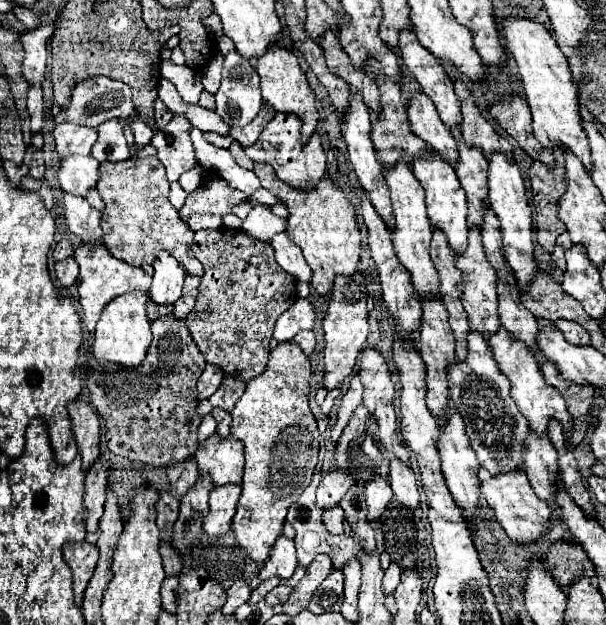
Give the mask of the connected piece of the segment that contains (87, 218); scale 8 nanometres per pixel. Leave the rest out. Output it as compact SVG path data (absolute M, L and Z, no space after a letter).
M64 194L64 214L70 232L74 232L84 244L104 244L100 228L100 212L94 210L84 198Z

